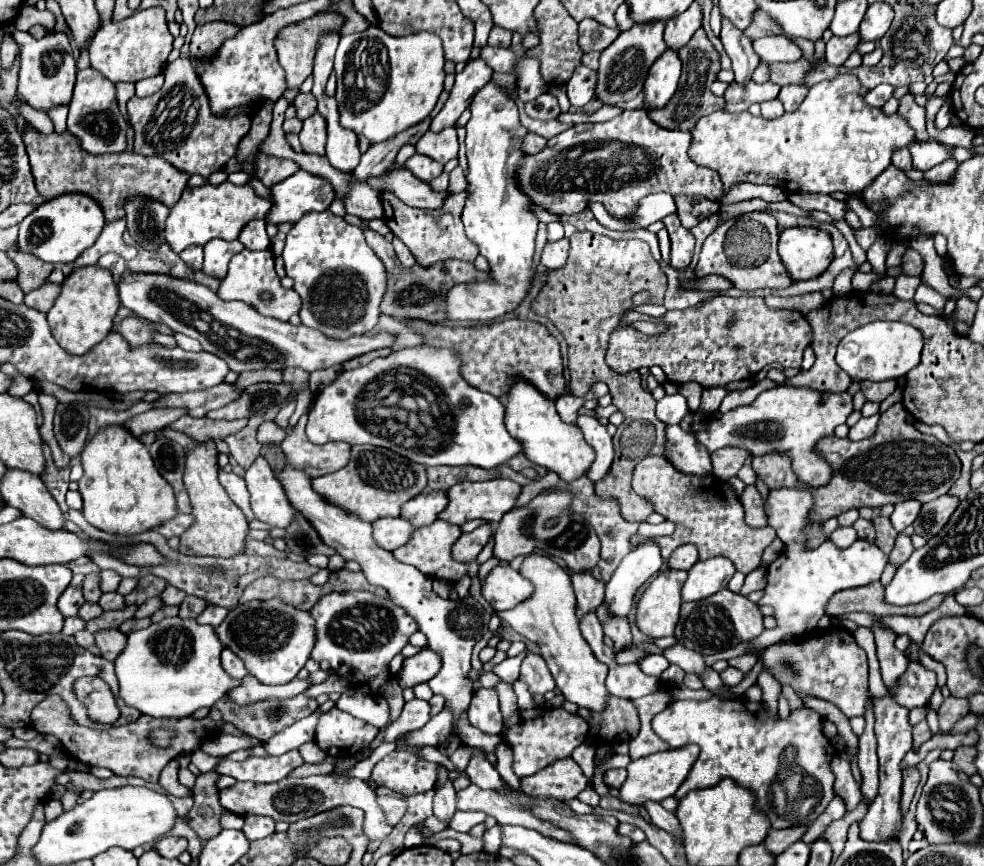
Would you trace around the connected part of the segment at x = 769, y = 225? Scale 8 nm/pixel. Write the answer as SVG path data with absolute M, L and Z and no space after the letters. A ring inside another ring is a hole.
M766 211L742 213L738 217L732 217L720 223L702 243L702 251L694 267L694 273L698 279L712 273L722 275L736 289L742 289L742 291L754 291L760 287L782 289L792 285L792 279L778 255L778 223ZM760 259L764 259L762 265L760 265Z

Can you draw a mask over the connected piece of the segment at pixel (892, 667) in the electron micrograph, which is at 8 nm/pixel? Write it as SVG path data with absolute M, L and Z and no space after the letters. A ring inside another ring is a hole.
M874 623L872 633L876 637L876 655L880 661L880 673L882 673L882 681L888 687L890 693L896 691L896 683L900 679L900 675L908 669L908 659L902 651L898 651L894 647L894 639L896 633L890 629L882 629L880 623Z

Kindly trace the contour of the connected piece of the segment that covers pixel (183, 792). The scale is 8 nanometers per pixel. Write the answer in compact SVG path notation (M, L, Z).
M176 759L171 760L160 773L160 785L174 797L190 797L190 789L186 789L184 785L180 785L178 780L178 770L180 763Z

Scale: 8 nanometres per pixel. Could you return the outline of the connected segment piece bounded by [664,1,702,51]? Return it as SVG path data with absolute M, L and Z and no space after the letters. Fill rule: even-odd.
M694 1L684 13L672 17L670 21L666 21L666 33L664 33L664 41L670 49L680 49L688 43L688 39L692 37L692 33L696 29L702 27L702 9L700 5Z

